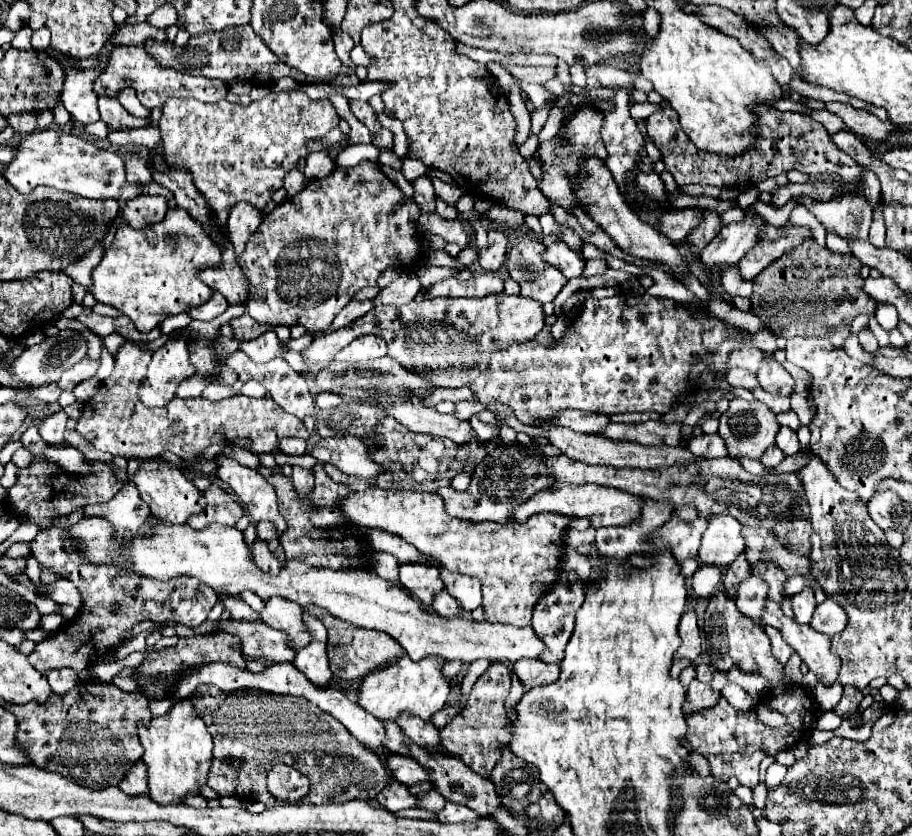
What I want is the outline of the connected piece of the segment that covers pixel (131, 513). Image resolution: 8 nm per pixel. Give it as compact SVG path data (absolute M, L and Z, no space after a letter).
M134 483L124 485L120 489L120 493L108 503L88 505L84 513L108 519L112 525L116 525L116 529L120 529L122 535L128 533L128 531L130 533L136 531L150 517L150 509L140 499Z

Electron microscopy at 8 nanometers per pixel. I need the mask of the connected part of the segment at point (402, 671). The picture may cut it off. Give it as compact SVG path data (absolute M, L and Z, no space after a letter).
M400 657L398 663L366 675L360 689L358 689L358 705L370 711L380 721L396 721L402 711L408 711L424 721L430 721L436 711L440 711L450 693L448 679L442 675L440 657L426 657L422 661L412 661L408 657Z

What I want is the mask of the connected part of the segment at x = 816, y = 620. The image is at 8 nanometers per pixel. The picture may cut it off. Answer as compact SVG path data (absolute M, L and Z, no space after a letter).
M826 599L824 603L820 603L814 611L814 617L810 621L810 625L826 635L836 635L846 627L846 613L844 609L834 601L834 599Z

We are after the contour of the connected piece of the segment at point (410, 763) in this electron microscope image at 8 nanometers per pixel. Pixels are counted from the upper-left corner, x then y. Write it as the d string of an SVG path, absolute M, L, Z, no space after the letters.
M390 755L388 757L388 771L392 773L392 777L408 787L418 785L422 781L428 781L428 771L424 771L418 761L410 759L410 757L402 757L402 755Z

